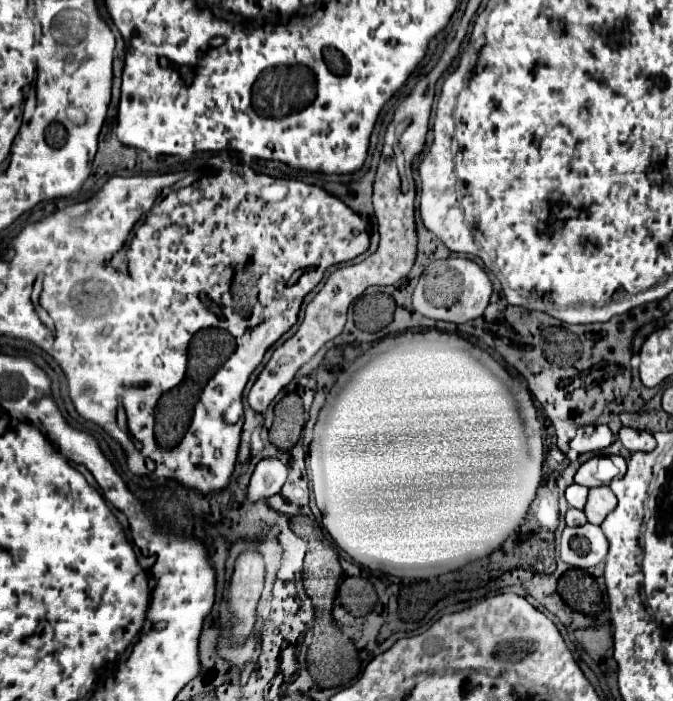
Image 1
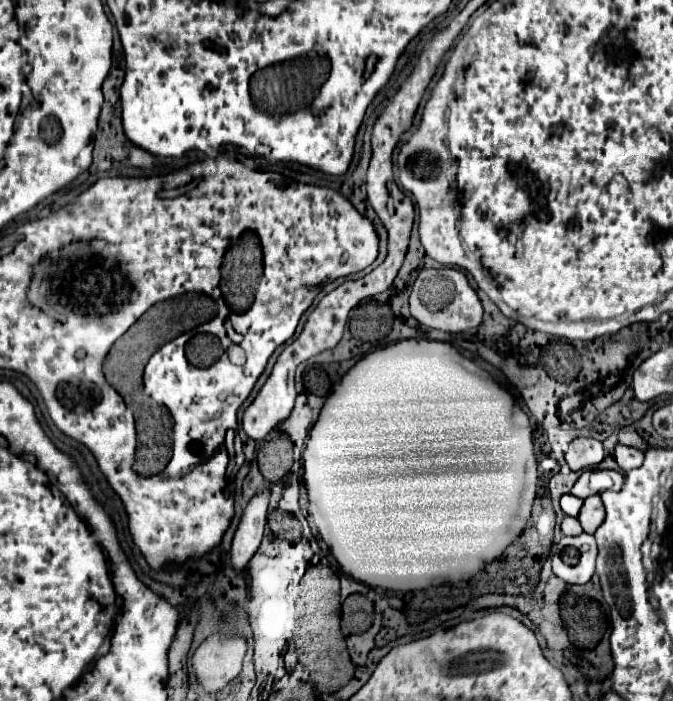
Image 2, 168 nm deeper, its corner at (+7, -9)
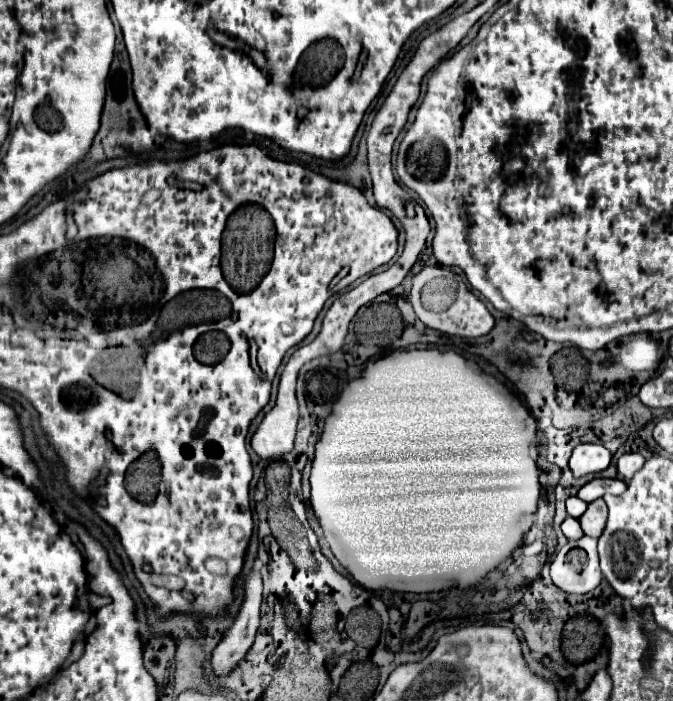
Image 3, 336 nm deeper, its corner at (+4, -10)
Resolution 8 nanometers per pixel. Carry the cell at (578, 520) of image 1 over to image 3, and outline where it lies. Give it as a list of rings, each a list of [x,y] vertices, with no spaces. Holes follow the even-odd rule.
[[[570,516],[562,522],[562,532],[564,532],[564,536],[566,536],[568,540],[576,540],[576,538],[582,538],[582,536],[584,536],[578,520],[576,520],[576,518],[570,518]]]

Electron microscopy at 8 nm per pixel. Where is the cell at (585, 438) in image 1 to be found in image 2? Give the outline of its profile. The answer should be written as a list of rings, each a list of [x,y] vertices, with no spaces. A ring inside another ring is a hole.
[[[573,439],[569,443],[569,451],[565,453],[565,461],[571,471],[583,471],[599,465],[605,459],[603,443],[597,439]]]

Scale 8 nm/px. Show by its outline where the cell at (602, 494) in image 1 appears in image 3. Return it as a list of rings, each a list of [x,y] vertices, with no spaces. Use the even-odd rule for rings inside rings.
[[[602,498],[594,500],[588,504],[588,510],[580,516],[580,526],[584,530],[586,536],[592,536],[592,538],[598,538],[606,526],[606,502]]]

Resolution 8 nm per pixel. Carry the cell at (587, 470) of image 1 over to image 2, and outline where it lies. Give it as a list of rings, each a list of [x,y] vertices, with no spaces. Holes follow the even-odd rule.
[[[587,469],[581,473],[577,483],[573,485],[571,493],[579,499],[587,499],[591,495],[599,495],[615,485],[615,491],[623,487],[623,475],[619,471],[601,471],[601,469]]]

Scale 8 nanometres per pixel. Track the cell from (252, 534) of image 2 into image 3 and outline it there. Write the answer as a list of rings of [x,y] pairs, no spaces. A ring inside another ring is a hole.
[[[250,570],[244,576],[244,602],[232,626],[224,632],[210,660],[212,672],[216,676],[228,674],[252,646],[260,620],[260,602],[262,602],[262,578],[258,570]]]

